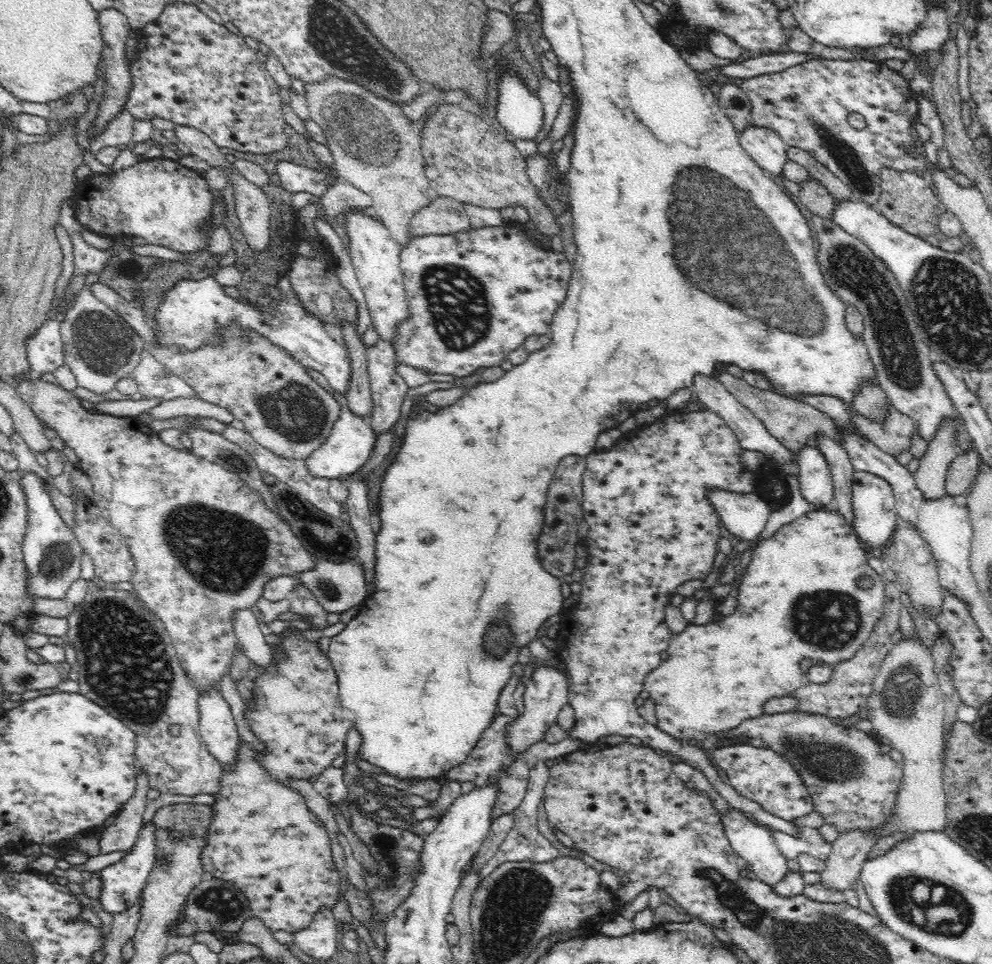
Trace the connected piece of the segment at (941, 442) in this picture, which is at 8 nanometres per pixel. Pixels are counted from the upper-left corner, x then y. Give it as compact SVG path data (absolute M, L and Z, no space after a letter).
M960 416L945 421L934 436L926 456L920 458L920 468L913 473L918 489L931 502L948 498L947 474L956 458L973 448L968 438L964 418Z

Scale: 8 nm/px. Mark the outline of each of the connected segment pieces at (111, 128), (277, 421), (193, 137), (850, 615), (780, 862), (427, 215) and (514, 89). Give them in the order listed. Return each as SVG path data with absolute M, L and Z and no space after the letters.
M122 110L114 119L107 122L105 128L98 134L94 142L95 147L90 151L94 156L98 156L100 148L108 145L123 148L132 148L134 132L134 122L137 118Z
M236 328L226 330L224 336L228 338L225 345L215 347L204 345L197 351L184 349L184 352L176 352L176 350L170 350L170 347L162 346L149 351L166 370L189 384L197 392L199 398L230 410L238 421L244 423L252 439L263 448L286 459L308 460L314 452L318 452L324 446L324 442L330 438L334 430L334 424L340 420L339 396L328 392L324 383L318 384L306 368L292 357L288 357L286 351L272 345L266 337L256 336L254 340L246 341Z
M176 125L175 133L179 142L182 142L182 144L190 148L192 155L202 158L202 160L205 160L211 164L211 166L217 168L230 167L230 164L228 164L230 158L224 156L224 154L220 152L220 146L201 130Z
M820 511L806 514L804 518L792 522L790 526L786 526L776 538L772 538L772 540L760 540L758 546L752 552L752 566L750 566L748 574L742 576L740 586L738 586L738 602L740 602L738 612L734 612L734 616L730 614L730 616L720 618L716 624L688 626L680 636L671 638L667 648L670 658L666 662L661 662L658 668L654 668L652 672L648 672L645 676L643 690L646 690L650 694L650 698L656 702L658 728L674 738L687 741L690 738L703 741L724 735L728 731L733 732L744 720L755 719L756 716L763 714L764 706L768 702L772 702L772 699L776 697L792 698L798 687L804 686L809 682L807 674L800 668L800 662L804 658L820 658L820 660L824 660L824 662L832 666L837 662L854 657L856 652L871 637L878 621L881 621L887 603L888 592L885 591L882 578L874 570L876 568L868 566L868 554L862 549L859 538L840 513Z
M734 808L721 812L721 821L732 848L739 857L745 860L746 866L756 874L758 880L774 886L791 871L786 864L788 859L778 849L772 831L768 827L760 825L756 820L742 812L742 810L739 811Z
M438 197L423 211L420 211L410 223L410 236L424 234L456 234L470 230L472 224L464 203L448 197Z
M510 72L498 80L498 102L494 122L513 139L541 139L544 131L544 111L536 98Z

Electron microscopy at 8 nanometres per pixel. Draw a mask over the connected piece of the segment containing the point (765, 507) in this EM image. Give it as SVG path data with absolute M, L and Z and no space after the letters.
M737 491L710 492L710 502L721 518L722 526L738 539L756 540L768 522L772 512L764 497Z

